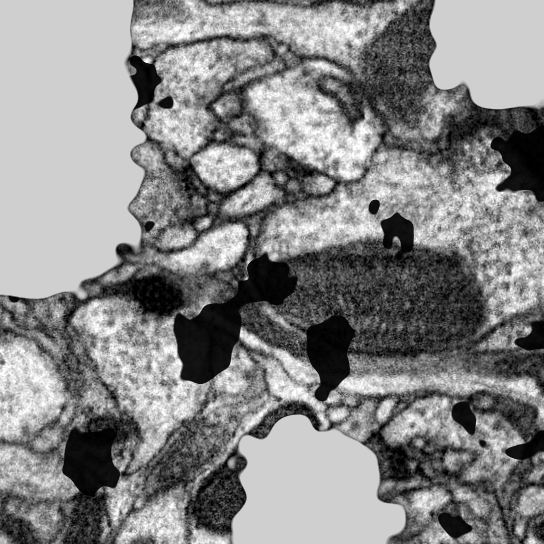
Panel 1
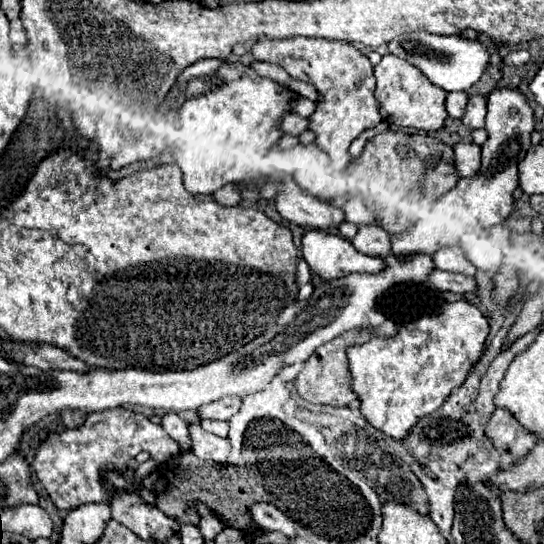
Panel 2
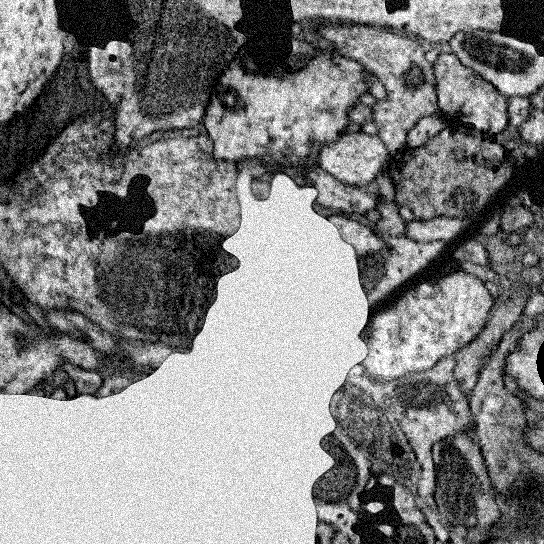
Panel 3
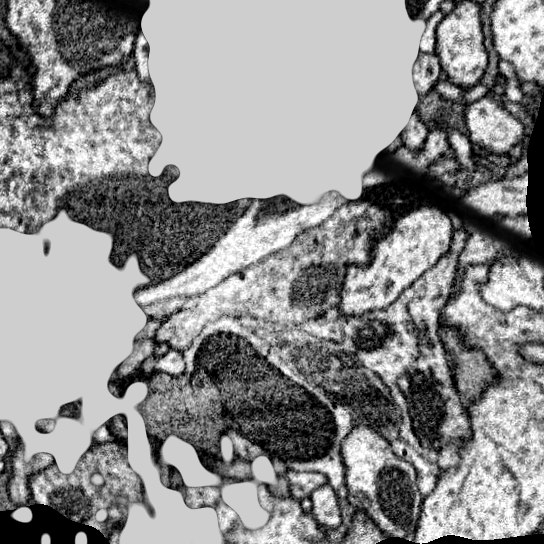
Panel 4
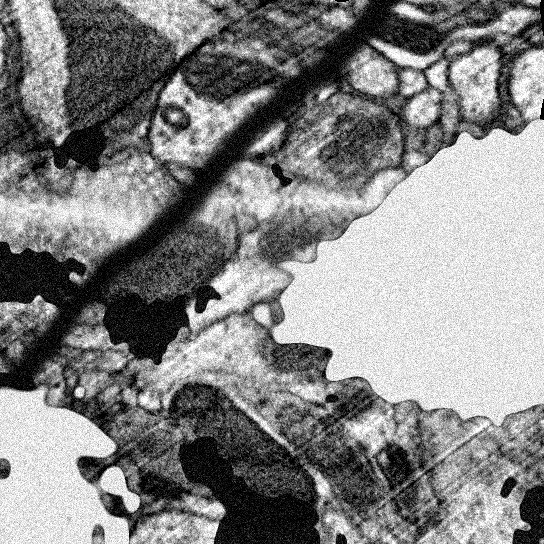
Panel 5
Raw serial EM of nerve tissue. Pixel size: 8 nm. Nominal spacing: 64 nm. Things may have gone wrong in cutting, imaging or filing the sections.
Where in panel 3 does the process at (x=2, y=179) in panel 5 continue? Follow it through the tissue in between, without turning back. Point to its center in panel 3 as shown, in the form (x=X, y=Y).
(x=168, y=243)

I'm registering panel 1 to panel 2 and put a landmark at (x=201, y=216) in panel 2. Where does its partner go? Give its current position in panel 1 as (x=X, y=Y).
(x=348, y=204)

